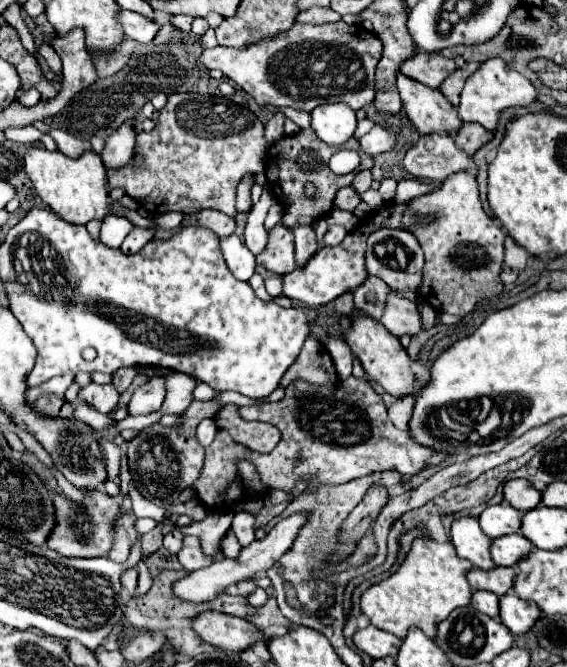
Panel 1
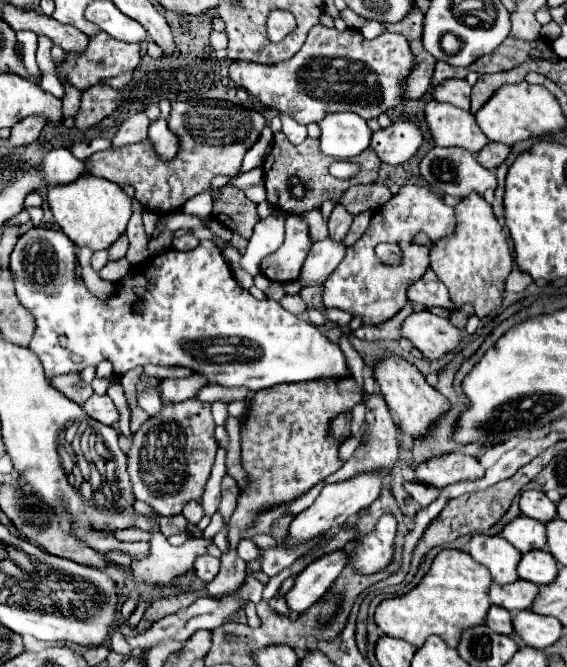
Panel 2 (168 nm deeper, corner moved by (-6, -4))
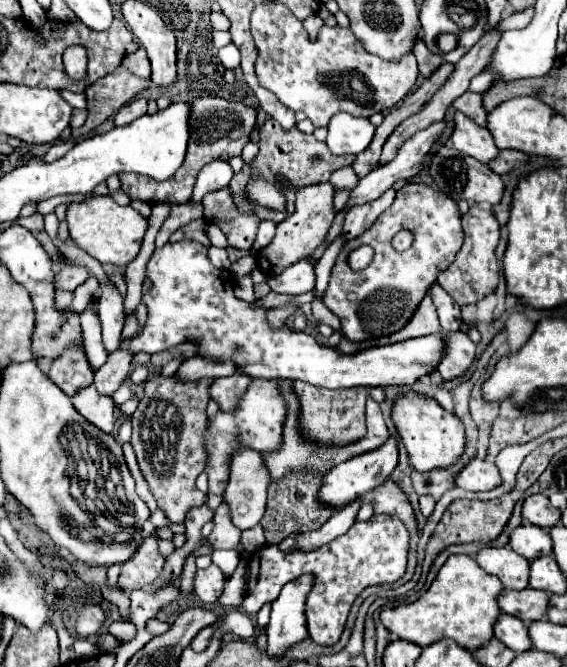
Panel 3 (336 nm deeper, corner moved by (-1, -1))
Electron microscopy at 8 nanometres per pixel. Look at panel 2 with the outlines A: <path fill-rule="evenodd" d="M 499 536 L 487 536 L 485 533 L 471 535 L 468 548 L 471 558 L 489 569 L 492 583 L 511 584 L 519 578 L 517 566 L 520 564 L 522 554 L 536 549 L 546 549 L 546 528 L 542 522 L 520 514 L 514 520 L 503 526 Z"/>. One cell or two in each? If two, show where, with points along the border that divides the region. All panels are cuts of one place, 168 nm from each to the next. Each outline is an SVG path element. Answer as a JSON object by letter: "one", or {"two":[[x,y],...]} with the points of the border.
{"A":{"two":[[499,535],[502,535],[522,553]]}}

